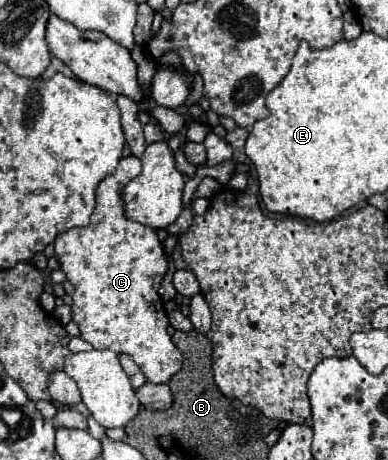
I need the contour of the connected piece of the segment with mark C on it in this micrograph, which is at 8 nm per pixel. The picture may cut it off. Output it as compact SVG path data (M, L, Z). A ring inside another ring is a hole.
M124 157L118 169L102 179L96 189L96 207L90 225L70 229L56 237L54 249L60 269L74 289L72 321L80 327L80 337L94 349L128 353L150 383L168 383L182 367L182 353L168 335L168 317L158 287L166 273L166 253L152 227L126 217L122 191L128 181L140 175L138 157Z

